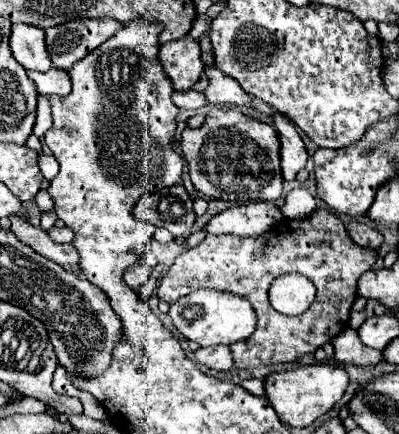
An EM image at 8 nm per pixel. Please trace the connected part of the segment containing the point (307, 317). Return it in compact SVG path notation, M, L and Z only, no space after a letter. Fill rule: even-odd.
M321 208L303 222L283 222L275 226L267 232L267 236L263 236L263 240L207 234L199 246L175 258L173 266L161 280L159 300L171 304L201 288L231 292L247 298L255 308L257 328L247 340L231 344L233 366L251 368L285 364L315 352L321 344L331 342L347 328L349 312L357 298L357 280L363 272L371 270L375 258L375 250L353 244L337 214ZM293 272L305 274L311 282L315 282L317 304L311 304L299 316L283 316L271 308L267 292L275 278Z

